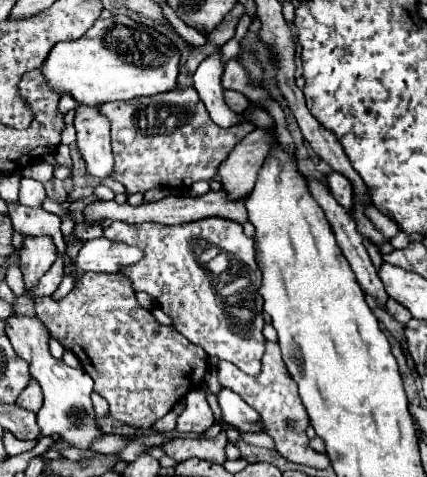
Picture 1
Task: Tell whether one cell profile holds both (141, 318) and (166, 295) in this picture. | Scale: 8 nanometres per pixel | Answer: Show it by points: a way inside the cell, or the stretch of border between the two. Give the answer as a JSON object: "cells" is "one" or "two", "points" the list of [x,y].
{"cells":"two","points":[[121,272],[126,277],[128,277],[128,279],[130,279],[130,281],[132,282],[132,287],[135,289],[136,292]]}

